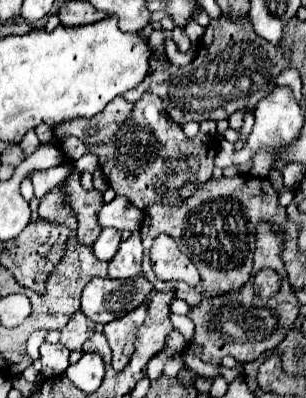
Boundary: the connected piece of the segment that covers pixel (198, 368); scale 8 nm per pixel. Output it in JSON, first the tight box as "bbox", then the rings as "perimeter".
{"bbox":[183,349,220,378],"perimeter":[[[189,349],[183,353],[183,360],[185,366],[188,366],[190,370],[192,370],[200,376],[213,378],[220,376],[219,366],[212,366],[211,364],[206,364],[202,362],[202,360],[200,360],[199,357],[194,355],[194,353]]]}

